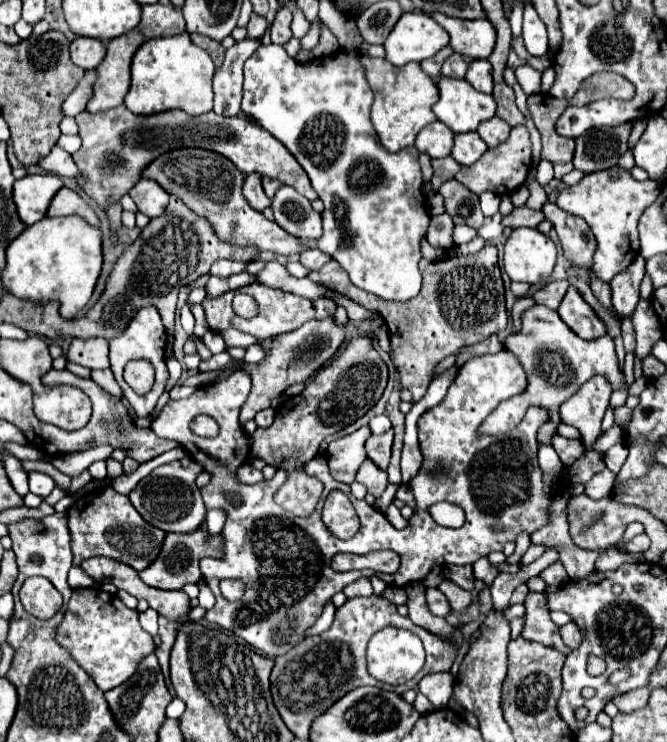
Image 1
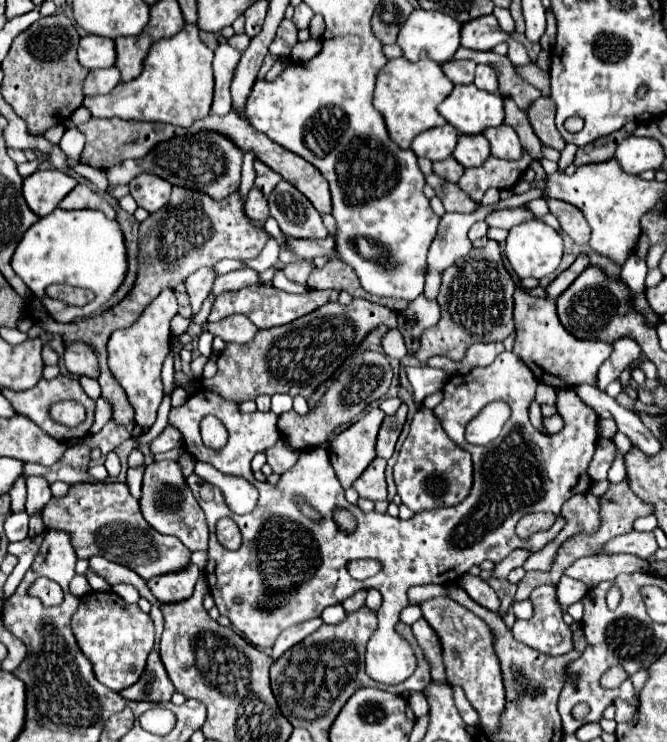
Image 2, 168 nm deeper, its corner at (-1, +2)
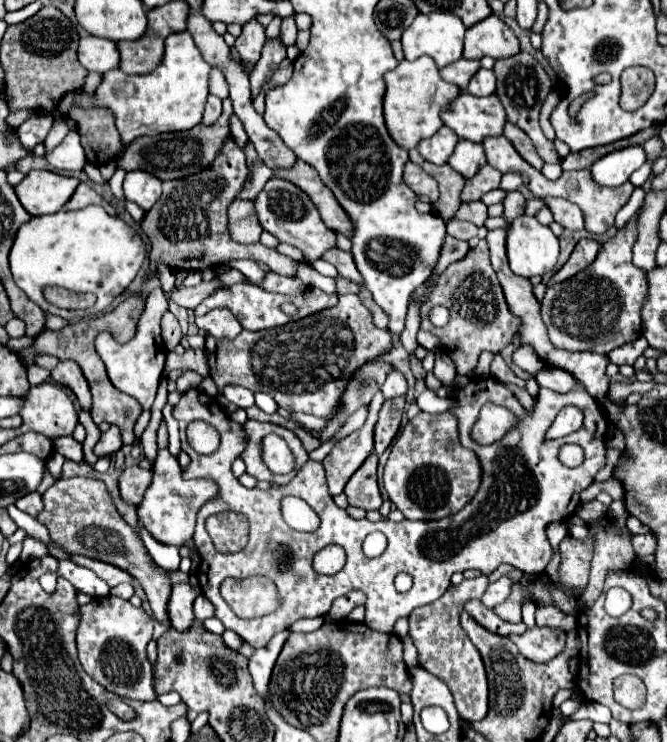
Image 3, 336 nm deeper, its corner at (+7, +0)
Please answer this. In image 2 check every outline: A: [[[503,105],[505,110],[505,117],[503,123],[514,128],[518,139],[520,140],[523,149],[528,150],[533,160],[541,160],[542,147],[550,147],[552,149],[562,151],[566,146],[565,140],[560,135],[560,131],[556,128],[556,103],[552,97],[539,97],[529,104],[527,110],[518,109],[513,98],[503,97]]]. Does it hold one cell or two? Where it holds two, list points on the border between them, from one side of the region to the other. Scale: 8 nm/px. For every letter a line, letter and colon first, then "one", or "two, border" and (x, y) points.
A: two, border (525, 110), (529, 124), (543, 146)

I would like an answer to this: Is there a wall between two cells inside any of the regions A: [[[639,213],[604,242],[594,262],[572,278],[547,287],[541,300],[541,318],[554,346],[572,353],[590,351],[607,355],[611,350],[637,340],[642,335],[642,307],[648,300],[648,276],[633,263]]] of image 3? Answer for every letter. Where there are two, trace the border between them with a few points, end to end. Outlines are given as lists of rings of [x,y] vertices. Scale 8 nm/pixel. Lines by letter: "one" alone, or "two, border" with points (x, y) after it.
A: one

